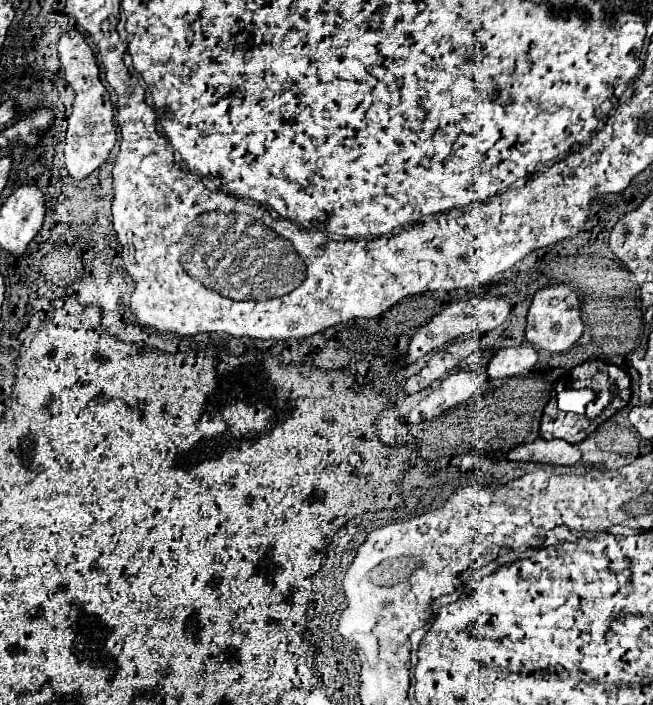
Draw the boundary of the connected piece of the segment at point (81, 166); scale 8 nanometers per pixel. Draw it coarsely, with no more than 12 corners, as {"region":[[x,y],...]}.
{"region":[[80,31],[58,41],[76,91],[66,167],[88,177],[116,144],[113,105]]}

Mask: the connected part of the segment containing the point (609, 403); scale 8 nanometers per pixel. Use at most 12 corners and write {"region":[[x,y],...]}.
{"region":[[604,361],[574,367],[566,385],[592,389],[604,419],[626,407],[630,375]]}

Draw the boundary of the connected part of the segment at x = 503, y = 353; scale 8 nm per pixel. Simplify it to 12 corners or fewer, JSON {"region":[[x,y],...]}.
{"region":[[528,345],[498,349],[488,363],[490,379],[514,377],[534,367]]}

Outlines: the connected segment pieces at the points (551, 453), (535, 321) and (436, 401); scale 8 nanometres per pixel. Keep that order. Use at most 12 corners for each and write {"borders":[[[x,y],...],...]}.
{"borders":[[[536,439],[508,453],[510,461],[574,465],[580,449],[560,439]],[[556,283],[534,293],[526,341],[550,353],[582,335],[578,295]],[[478,371],[448,375],[410,413],[410,423],[434,419],[466,403],[486,385]]]}

